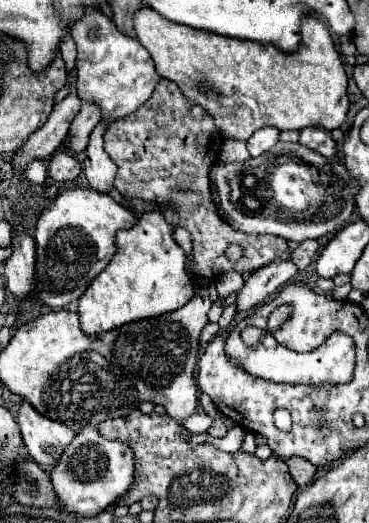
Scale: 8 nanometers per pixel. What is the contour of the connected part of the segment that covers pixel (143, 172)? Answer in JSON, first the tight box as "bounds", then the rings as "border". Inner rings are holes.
{"bounds":[104,78,292,280],"border":[[[162,78],[148,102],[130,118],[114,122],[112,132],[104,136],[104,150],[118,166],[114,186],[124,198],[138,198],[164,206],[166,222],[182,226],[192,234],[194,248],[186,268],[196,280],[214,280],[230,270],[240,274],[256,272],[274,260],[290,260],[292,250],[284,238],[242,234],[218,216],[210,194],[208,172],[220,154],[224,138],[218,134],[212,116],[208,116],[200,104],[188,100],[174,82]],[[232,242],[244,248],[244,258],[236,264],[224,256],[224,250]]]}

